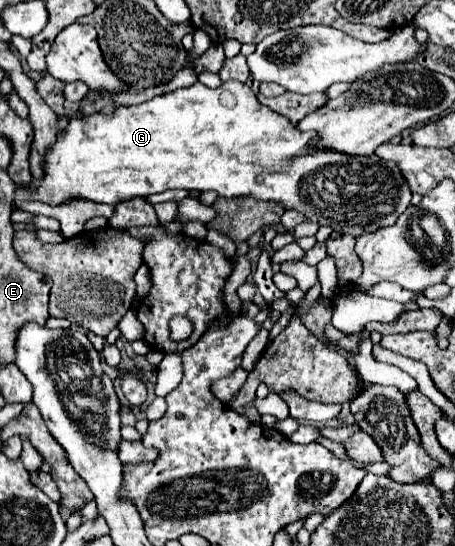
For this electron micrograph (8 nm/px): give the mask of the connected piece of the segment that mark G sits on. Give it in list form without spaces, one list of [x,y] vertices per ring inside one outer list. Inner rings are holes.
[[[227,80],[223,82],[219,88],[207,88],[201,86],[199,82],[195,82],[193,86],[187,88],[179,88],[175,92],[151,98],[143,104],[137,106],[121,106],[115,108],[113,114],[105,116],[105,114],[91,114],[91,118],[73,118],[69,120],[69,126],[65,130],[63,136],[57,138],[57,142],[49,148],[47,156],[45,156],[45,164],[43,164],[43,172],[45,176],[41,180],[31,180],[31,190],[35,190],[33,200],[39,202],[47,202],[47,204],[61,204],[67,202],[69,198],[85,198],[85,200],[93,200],[93,202],[103,202],[103,204],[117,204],[119,200],[131,200],[137,196],[151,196],[157,192],[165,192],[169,188],[185,188],[185,190],[199,190],[199,192],[207,192],[213,190],[223,198],[239,198],[239,196],[251,196],[255,200],[273,200],[275,204],[283,206],[285,210],[297,210],[305,216],[307,222],[315,222],[319,226],[329,226],[335,232],[341,234],[351,234],[351,236],[359,236],[359,234],[367,234],[371,230],[379,230],[385,226],[391,226],[397,222],[399,214],[403,214],[403,210],[407,210],[409,202],[411,202],[411,190],[407,186],[407,180],[403,178],[399,166],[395,166],[395,162],[383,162],[379,156],[349,156],[349,154],[339,154],[335,150],[323,150],[313,146],[313,140],[317,140],[317,134],[307,134],[301,132],[293,122],[287,122],[287,118],[283,118],[283,114],[275,114],[275,110],[267,110],[267,106],[263,106],[255,92],[247,86],[241,84],[239,80]]]

